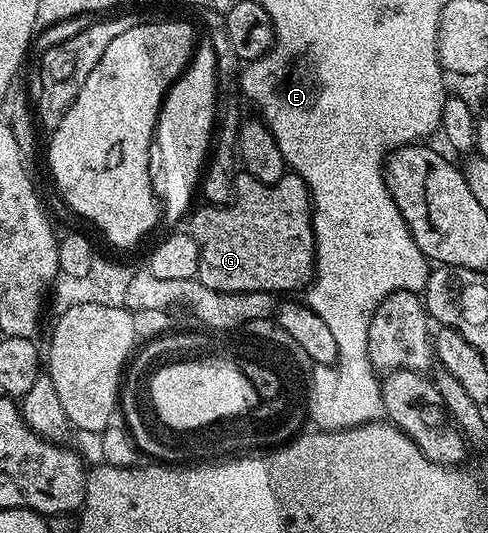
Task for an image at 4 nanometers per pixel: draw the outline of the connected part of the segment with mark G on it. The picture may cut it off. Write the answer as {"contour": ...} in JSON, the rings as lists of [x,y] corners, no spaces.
{"contour":[[[242,172],[235,177],[234,197],[225,206],[202,204],[199,207],[198,211],[195,209],[189,215],[188,233],[200,248],[197,279],[208,288],[229,294],[301,291],[314,277],[314,215],[310,205],[310,189],[299,174],[287,172],[279,182],[269,186]]]}

